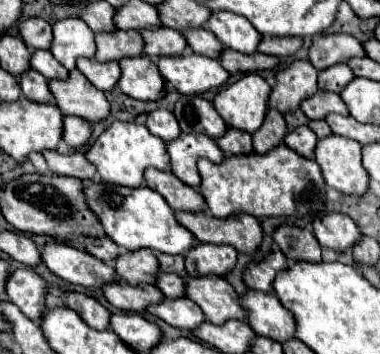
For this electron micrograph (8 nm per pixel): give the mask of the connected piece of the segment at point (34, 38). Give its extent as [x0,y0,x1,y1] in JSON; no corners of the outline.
[18,19,52,51]

